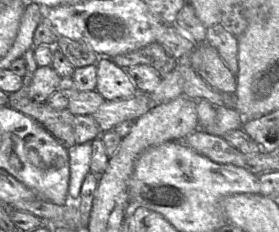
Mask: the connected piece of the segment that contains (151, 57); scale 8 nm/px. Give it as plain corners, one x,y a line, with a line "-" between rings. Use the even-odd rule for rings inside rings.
159,42
112,58
116,65
124,69
141,64
151,66
159,73
162,80
176,67
176,60

